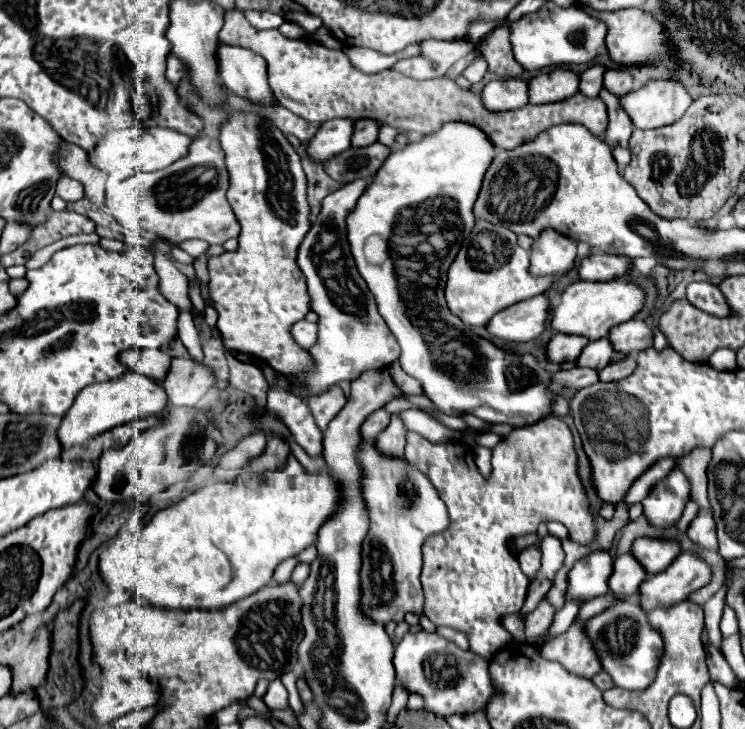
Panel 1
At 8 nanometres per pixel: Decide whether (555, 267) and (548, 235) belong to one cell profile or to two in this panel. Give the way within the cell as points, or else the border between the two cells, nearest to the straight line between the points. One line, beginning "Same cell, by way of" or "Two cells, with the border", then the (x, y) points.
Same cell, by way of (551, 251)

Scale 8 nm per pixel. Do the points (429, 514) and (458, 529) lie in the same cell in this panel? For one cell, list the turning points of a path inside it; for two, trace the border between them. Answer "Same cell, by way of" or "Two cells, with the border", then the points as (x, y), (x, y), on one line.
Two cells, with the border (424, 475), (436, 488), (440, 499), (446, 504), (449, 525), (445, 531), (430, 535), (424, 541), (421, 548), (422, 555)

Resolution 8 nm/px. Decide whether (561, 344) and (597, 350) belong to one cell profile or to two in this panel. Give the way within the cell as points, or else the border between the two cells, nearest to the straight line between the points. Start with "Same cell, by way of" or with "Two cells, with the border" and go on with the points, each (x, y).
Two cells, with the border (575, 363), (576, 359), (580, 356), (582, 349), (584, 349), (584, 347), (587, 345), (587, 342)

